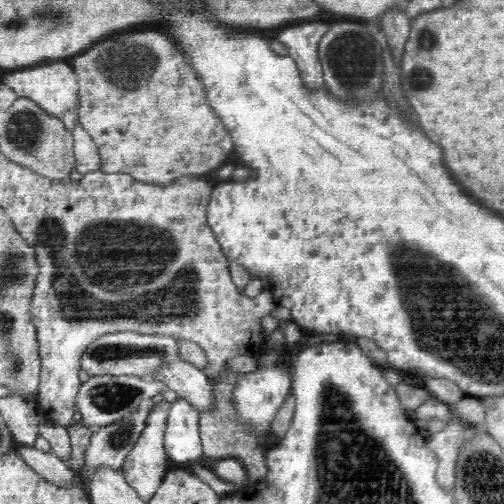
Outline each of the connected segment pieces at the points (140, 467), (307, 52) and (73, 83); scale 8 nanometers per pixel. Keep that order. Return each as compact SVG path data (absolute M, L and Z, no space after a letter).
M162 401L148 416L147 426L142 435L133 445L132 450L126 456L120 471L123 473L127 483L134 489L142 501L148 503L155 496L160 483L166 475L166 468L170 468L168 455L164 452L164 431L167 426L167 418L170 410L170 403Z
M307 22L290 28L284 28L275 40L288 48L289 55L296 60L300 74L309 88L325 86L323 68L318 58L318 44L329 30L326 22Z
M52 62L52 64L42 64L34 68L26 67L26 70L18 70L14 74L8 74L4 80L6 88L16 92L19 97L26 97L36 101L40 108L46 109L51 116L62 118L66 110L75 110L79 108L79 85L77 76L72 66L66 62Z

